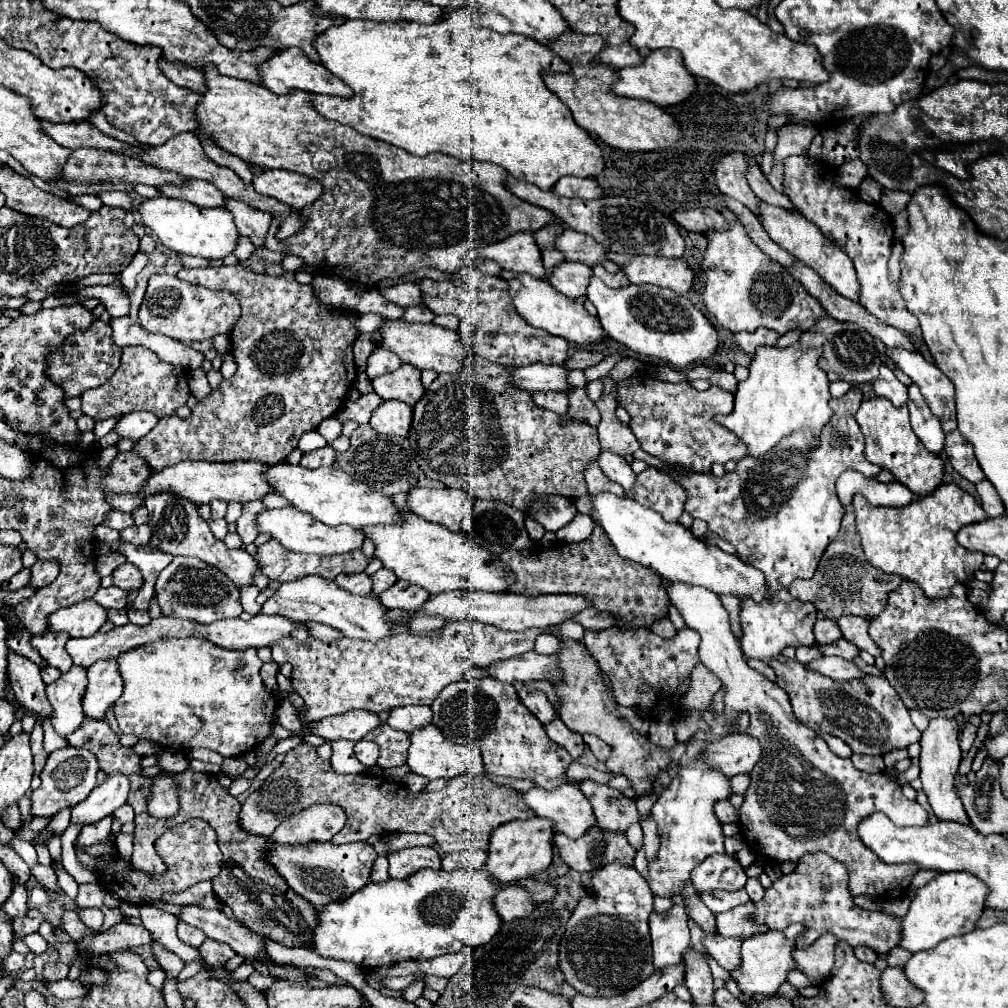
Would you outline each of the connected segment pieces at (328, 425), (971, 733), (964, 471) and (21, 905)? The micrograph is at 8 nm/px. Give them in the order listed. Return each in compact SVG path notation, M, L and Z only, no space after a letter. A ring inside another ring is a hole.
M332 416L332 418L324 420L324 422L318 426L318 432L326 438L326 442L332 442L334 438L340 436L340 428L342 428L342 424Z
M966 723L961 736L960 736L960 748L962 756L964 757L970 750L976 736L978 728L971 723Z
M952 430L946 434L944 450L946 450L948 460L954 466L954 470L958 474L962 474L966 480L976 484L984 478L984 472L982 472L976 456L974 456L974 448L968 440L964 440L960 430Z
M14 876L14 884L12 884L12 896L4 902L2 910L12 918L24 916L28 910L28 890L24 888L24 884L18 884L16 876Z

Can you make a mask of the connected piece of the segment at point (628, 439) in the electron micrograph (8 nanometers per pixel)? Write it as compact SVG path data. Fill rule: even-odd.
M602 394L600 400L595 404L600 410L600 416L602 416L602 420L600 420L596 428L597 434L600 436L600 448L608 450L608 452L614 452L618 456L634 454L640 448L640 444L634 438L630 426L622 424L616 418L616 414L614 414L614 410L616 410L614 398L608 396L608 394Z

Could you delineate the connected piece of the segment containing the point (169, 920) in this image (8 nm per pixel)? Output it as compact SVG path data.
M142 906L140 912L142 912L140 920L150 930L152 940L160 942L170 952L178 954L184 964L200 958L200 952L196 948L190 948L188 944L180 942L180 938L176 936L176 924L178 924L178 918L176 916L164 912L160 908L150 908L150 906Z

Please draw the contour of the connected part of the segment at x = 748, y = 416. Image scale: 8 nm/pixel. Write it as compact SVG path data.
M800 344L792 348L778 350L760 348L750 364L750 376L738 384L736 390L736 406L728 416L716 416L714 422L722 424L730 432L734 432L748 450L748 456L762 456L772 450L780 438L790 436L796 430L808 428L812 430L815 441L820 437L820 428L830 420L832 410L828 406L828 376L818 368L818 352L802 350Z

